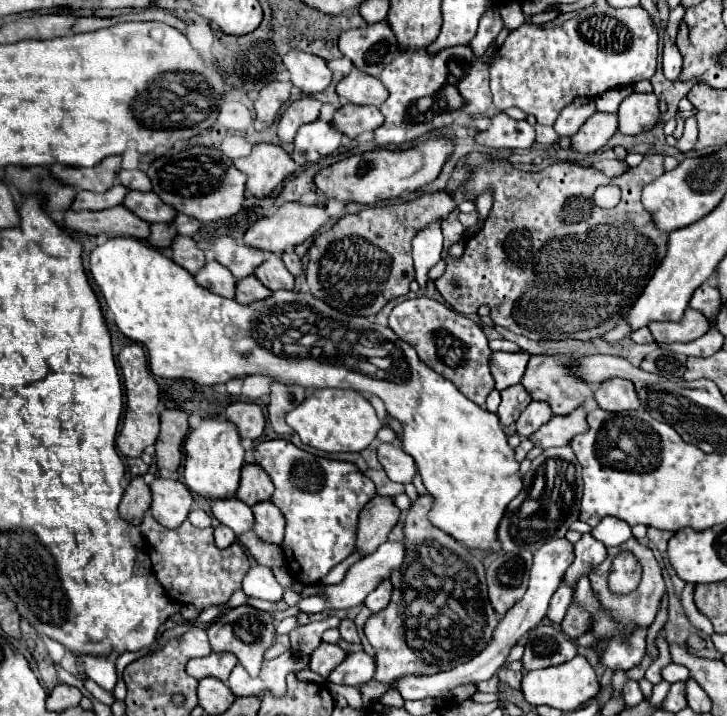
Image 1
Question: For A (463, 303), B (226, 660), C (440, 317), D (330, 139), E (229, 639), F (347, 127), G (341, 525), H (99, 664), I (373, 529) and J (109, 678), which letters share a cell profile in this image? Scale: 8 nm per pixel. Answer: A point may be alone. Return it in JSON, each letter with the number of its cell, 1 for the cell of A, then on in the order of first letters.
{"A":1,"B":2,"C":3,"D":4,"E":5,"F":6,"G":7,"H":8,"I":9,"J":8}

